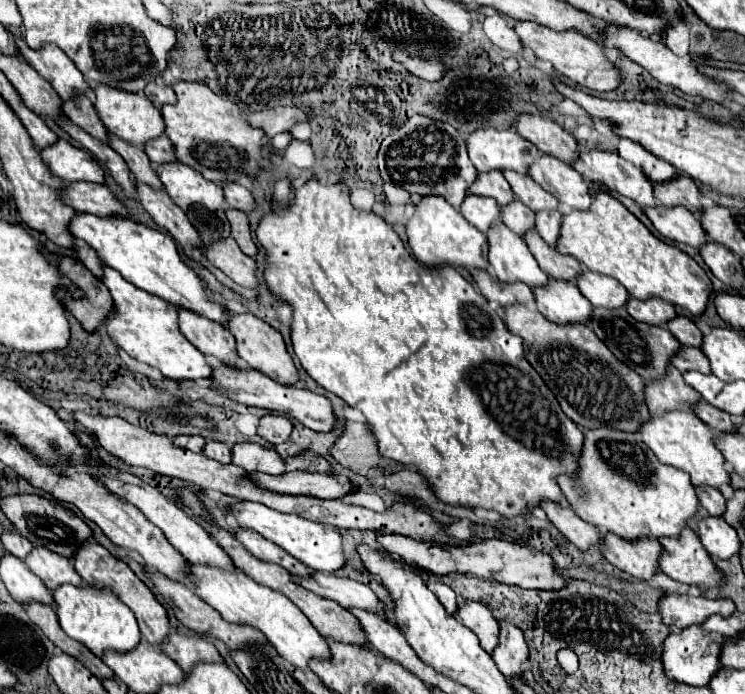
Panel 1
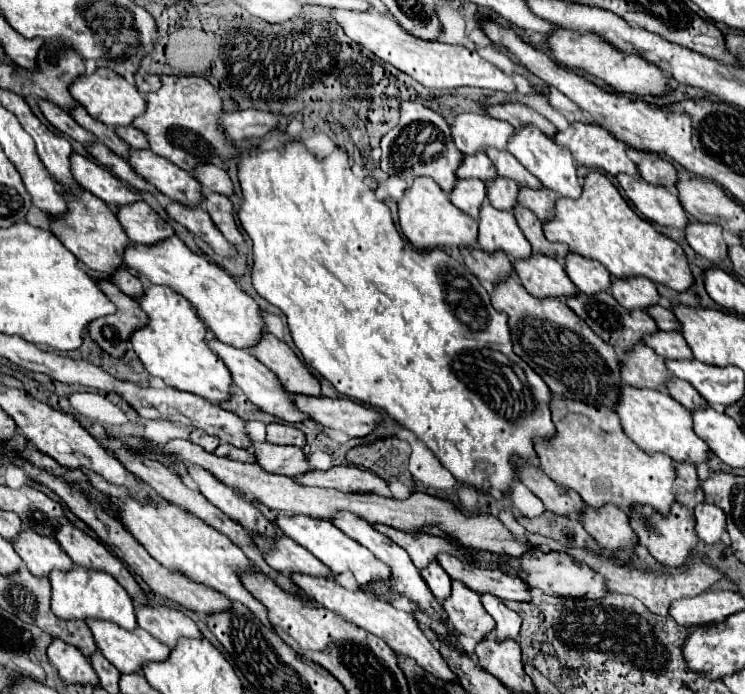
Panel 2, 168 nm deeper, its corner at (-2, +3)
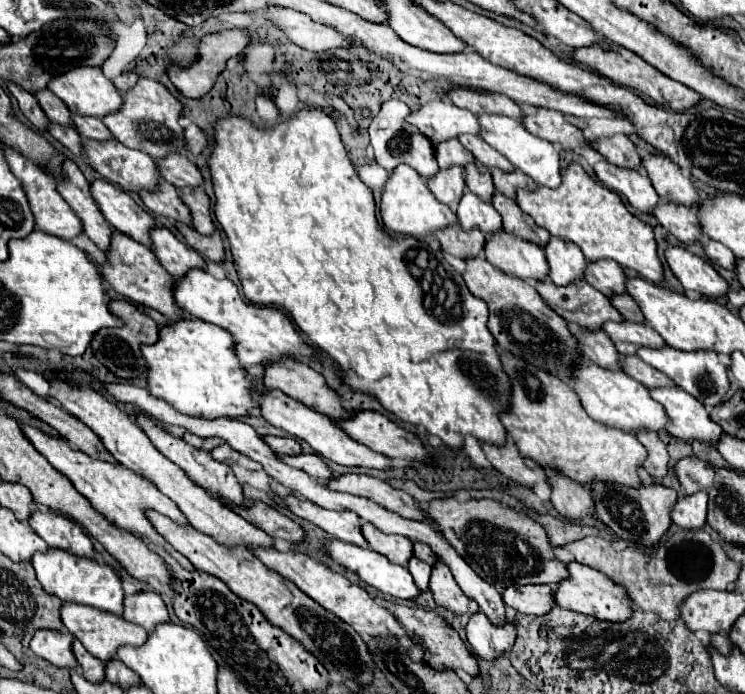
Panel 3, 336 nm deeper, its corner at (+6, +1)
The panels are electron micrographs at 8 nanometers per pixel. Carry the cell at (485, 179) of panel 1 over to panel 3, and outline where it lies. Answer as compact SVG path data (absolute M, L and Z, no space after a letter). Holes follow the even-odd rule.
M451 140L451 142L443 142L443 144L437 144L435 146L435 158L439 162L439 168L445 170L445 168L451 168L451 166L469 166L475 160L475 156L461 146L459 140Z

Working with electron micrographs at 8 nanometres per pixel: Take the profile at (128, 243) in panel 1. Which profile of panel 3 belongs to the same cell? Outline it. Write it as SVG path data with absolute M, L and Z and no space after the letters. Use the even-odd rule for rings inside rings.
M191 268L185 276L175 278L173 296L179 308L187 314L195 314L205 322L213 322L225 328L235 340L235 356L253 376L260 378L263 375L263 364L271 360L279 360L283 354L289 354L297 360L313 358L313 350L303 344L291 322L281 314L277 308L271 306L257 306L251 302L243 302L239 296L237 286L229 278L215 278L203 268Z

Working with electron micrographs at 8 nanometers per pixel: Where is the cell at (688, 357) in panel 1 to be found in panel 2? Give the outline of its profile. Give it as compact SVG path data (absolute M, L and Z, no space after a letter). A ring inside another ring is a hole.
M653 332L643 336L643 344L653 348L659 356L671 358L671 360L683 360L683 358L693 358L691 350L687 348L687 342L679 332Z

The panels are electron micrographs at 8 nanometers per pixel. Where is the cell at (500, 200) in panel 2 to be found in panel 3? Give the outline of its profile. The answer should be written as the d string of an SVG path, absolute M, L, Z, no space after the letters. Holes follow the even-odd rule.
M475 162L475 166L467 166L465 182L473 194L477 194L485 202L491 202L495 194L495 184L491 172L485 166L479 166L479 162Z

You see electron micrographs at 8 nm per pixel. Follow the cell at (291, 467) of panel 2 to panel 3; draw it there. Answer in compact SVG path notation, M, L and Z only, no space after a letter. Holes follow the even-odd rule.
M317 454L279 456L279 460L281 460L281 462L285 462L287 466L293 466L293 468L305 470L311 478L317 478L317 480L327 480L327 478L331 478L331 470L323 464L321 456L317 456Z

